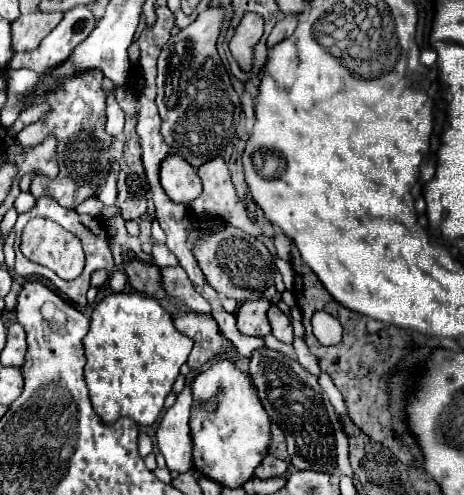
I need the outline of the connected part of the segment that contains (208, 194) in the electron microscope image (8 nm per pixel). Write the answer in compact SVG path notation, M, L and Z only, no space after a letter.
M212 159L198 169L198 177L202 179L204 191L188 203L192 215L210 213L222 217L228 225L234 225L248 235L262 235L262 231L248 219L244 203L238 199L234 185L230 181L228 167L222 159Z

